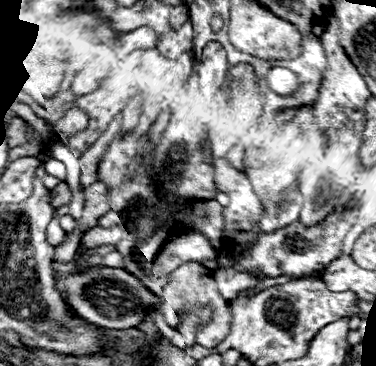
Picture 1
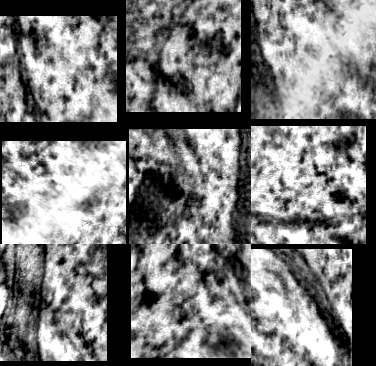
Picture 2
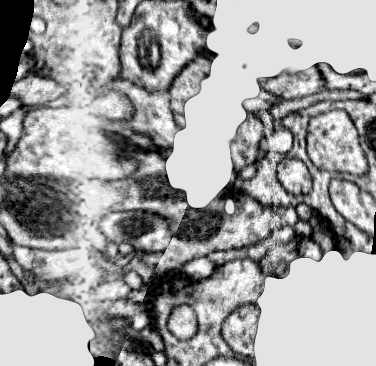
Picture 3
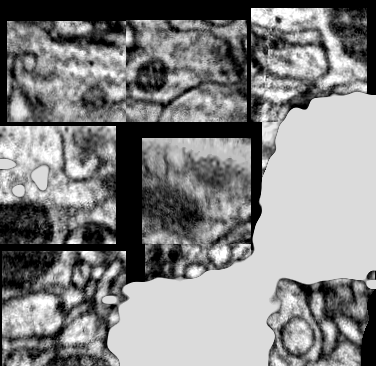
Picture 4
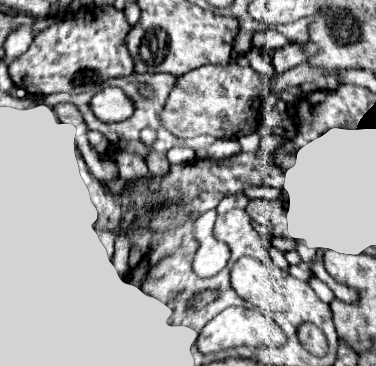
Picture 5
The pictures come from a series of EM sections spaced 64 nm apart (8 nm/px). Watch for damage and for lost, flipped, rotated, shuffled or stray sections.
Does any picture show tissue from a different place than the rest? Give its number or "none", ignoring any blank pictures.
2

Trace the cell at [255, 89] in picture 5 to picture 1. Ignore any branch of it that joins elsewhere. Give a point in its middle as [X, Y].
[272, 171]

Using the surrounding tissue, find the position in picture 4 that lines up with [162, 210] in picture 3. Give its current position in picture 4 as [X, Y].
[150, 232]

